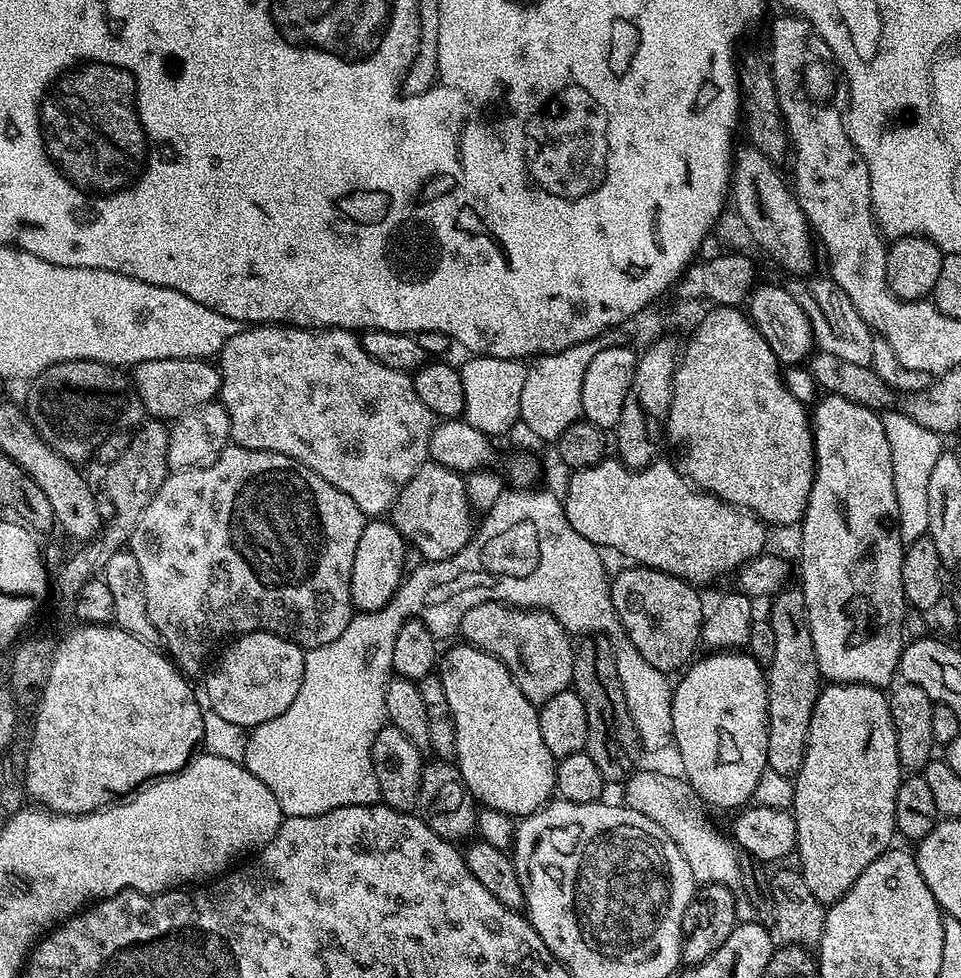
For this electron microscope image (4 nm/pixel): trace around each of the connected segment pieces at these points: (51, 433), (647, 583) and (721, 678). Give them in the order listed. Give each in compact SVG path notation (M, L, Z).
M67 360L50 366L31 381L26 411L32 428L62 458L73 464L91 461L96 448L116 429L132 430L146 413L129 373L114 364Z
M624 566L620 573L613 575L610 580L612 601L616 616L623 626L624 632L634 642L634 650L650 662L650 666L658 666L658 670L672 674L675 668L683 669L693 659L692 651L700 644L700 625L706 615L706 604L700 601L700 596L695 587L687 580L680 580L665 572L643 566Z
M716 650L711 654L704 655L708 656L702 657L700 661L697 659L695 662L689 663L683 673L685 676L680 681L678 679L675 681L672 690L672 713L674 714L672 742L675 751L680 751L680 764L684 767L682 776L686 781L687 787L691 791L693 788L706 803L713 804L716 808L739 810L752 800L754 786L758 786L758 778L762 778L765 768L768 767L768 681L766 672L762 665L744 650Z

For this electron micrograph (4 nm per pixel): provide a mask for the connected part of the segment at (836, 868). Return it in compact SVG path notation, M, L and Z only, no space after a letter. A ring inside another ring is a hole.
M831 682L825 683L820 689L820 697L816 700L816 705L814 706L814 714L810 718L810 730L808 731L808 749L804 751L804 761L800 767L799 772L796 773L794 777L794 798L792 799L791 813L796 819L796 847L795 851L800 852L800 864L798 863L798 871L801 876L804 877L806 886L810 886L810 894L814 894L814 898L818 898L818 902L825 906L831 906L840 900L843 896L847 894L850 890L850 886L854 886L854 882L858 882L858 878L862 874L862 870L866 870L866 866L870 866L870 862L874 862L874 858L878 858L887 852L890 845L893 843L892 836L897 835L896 831L896 819L894 818L894 798L898 794L898 786L900 785L902 779L902 769L900 766L900 759L898 758L898 746L896 745L896 727L894 722L890 718L890 706L888 705L888 697L879 688L871 688L868 684L834 684Z

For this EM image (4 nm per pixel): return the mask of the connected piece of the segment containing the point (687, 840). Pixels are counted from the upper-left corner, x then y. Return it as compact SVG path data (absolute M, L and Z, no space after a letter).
M637 770L628 777L623 785L623 803L630 810L638 810L638 814L646 814L650 822L658 822L666 834L682 850L682 858L686 858L686 866L692 868L692 877L701 885L728 884L728 844L708 828L700 828L696 816L688 812L688 800L684 797L686 784L679 775L667 776L664 772L643 772Z

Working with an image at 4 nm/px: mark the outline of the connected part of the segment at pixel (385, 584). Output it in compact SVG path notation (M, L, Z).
M372 518L365 523L362 538L358 538L358 550L354 550L354 566L350 576L350 594L356 612L380 610L386 602L390 602L406 575L404 548L404 536L392 525L391 519Z

